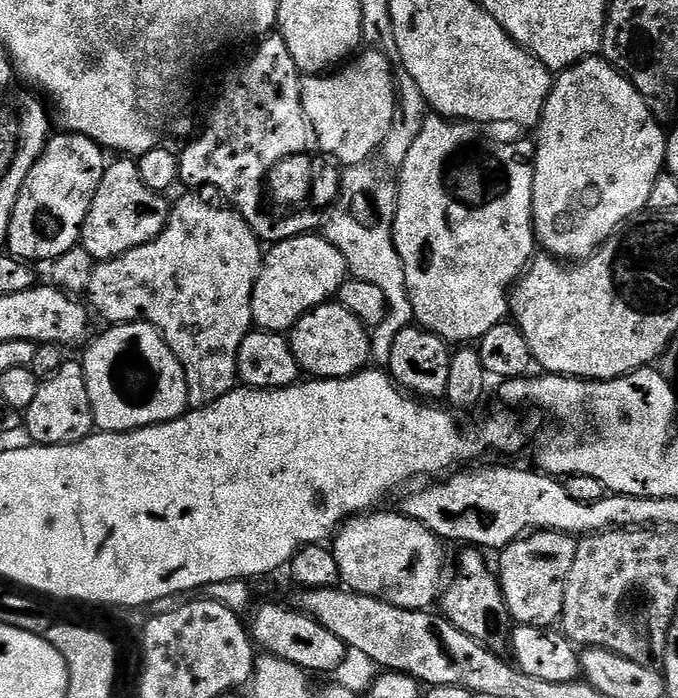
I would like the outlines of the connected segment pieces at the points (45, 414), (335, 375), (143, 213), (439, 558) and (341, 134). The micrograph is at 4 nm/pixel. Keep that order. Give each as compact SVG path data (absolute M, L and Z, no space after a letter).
M69 359L61 368L54 373L50 379L41 380L38 386L38 394L34 394L34 402L23 409L22 428L28 431L28 436L33 445L36 446L66 446L77 444L93 435L94 425L92 423L92 407L90 406L90 394L86 390L86 378L84 377L84 366L79 359Z
M338 302L319 304L290 330L290 343L301 373L322 380L345 380L369 367L372 337L364 323Z
M116 158L104 169L104 177L94 194L94 202L89 206L86 214L86 222L80 231L79 247L85 248L96 261L113 260L162 234L162 230L168 224L170 204L161 193L150 190L146 182L142 182L140 165L132 158Z
M384 511L357 514L344 521L335 533L330 547L338 562L340 584L347 591L378 598L390 606L431 609L441 595L445 579L445 545L430 529L405 516L403 511Z
M363 52L349 59L339 70L309 75L300 85L302 106L306 110L308 124L312 127L315 143L317 145L320 143L321 150L326 155L333 156L340 166L371 161L379 153L380 144L390 130L390 122L394 122L397 77L392 76L392 64L380 52Z

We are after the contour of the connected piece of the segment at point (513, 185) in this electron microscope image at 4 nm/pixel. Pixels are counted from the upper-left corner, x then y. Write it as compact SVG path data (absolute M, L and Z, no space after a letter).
M435 114L429 115L422 126L422 134L418 134L414 146L410 146L410 154L406 154L406 162L398 170L396 217L392 227L392 237L398 250L398 258L402 258L402 266L406 270L406 290L410 298L410 306L414 310L414 321L419 327L438 334L452 346L468 346L473 342L479 342L486 334L486 330L494 330L494 326L505 323L510 312L508 298L512 285L524 275L538 248L536 229L532 226L532 191L536 169L533 145L531 143L483 144L476 132L479 132L477 125L471 122L450 120Z

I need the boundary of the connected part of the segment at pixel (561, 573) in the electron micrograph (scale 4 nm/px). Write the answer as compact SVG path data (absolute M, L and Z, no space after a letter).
M530 532L502 549L499 553L498 579L508 615L517 625L529 624L539 628L553 627L559 621L566 594L566 582L570 578L570 566L574 566L577 537L564 532Z

